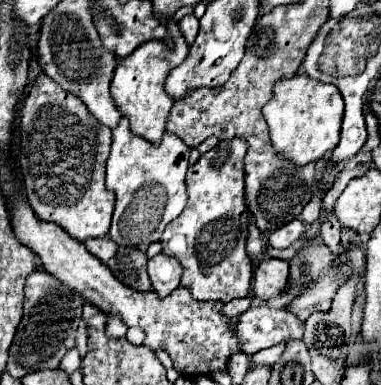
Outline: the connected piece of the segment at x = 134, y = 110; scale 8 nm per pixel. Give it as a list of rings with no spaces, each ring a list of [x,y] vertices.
[[[169,19],[169,33],[173,39],[173,49],[167,47],[167,43],[159,43],[159,39],[151,39],[143,43],[139,49],[135,49],[129,57],[125,57],[117,69],[115,77],[111,81],[111,95],[115,99],[115,105],[123,115],[131,121],[131,131],[135,135],[141,135],[143,139],[151,143],[161,143],[161,137],[165,133],[165,121],[173,105],[173,97],[165,91],[165,79],[173,67],[177,67],[183,57],[187,55],[187,49],[181,45],[187,45],[183,39],[183,33],[177,27],[175,19]]]

